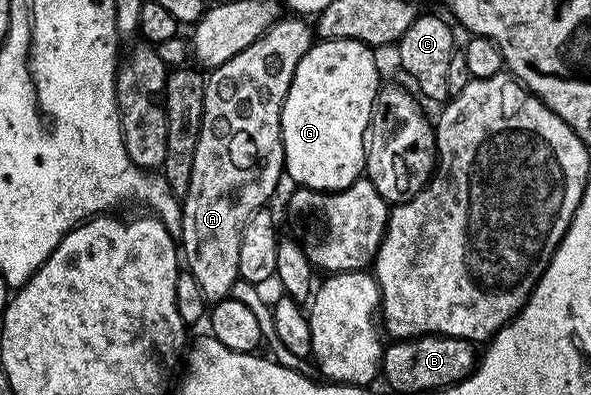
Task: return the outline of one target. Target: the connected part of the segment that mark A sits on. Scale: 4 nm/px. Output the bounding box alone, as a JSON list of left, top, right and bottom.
[180,19,316,302]

